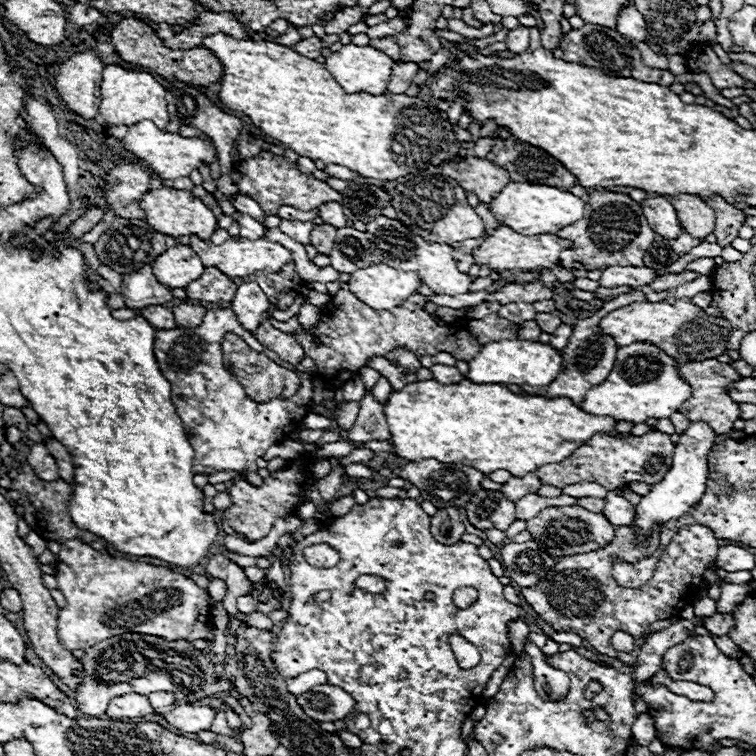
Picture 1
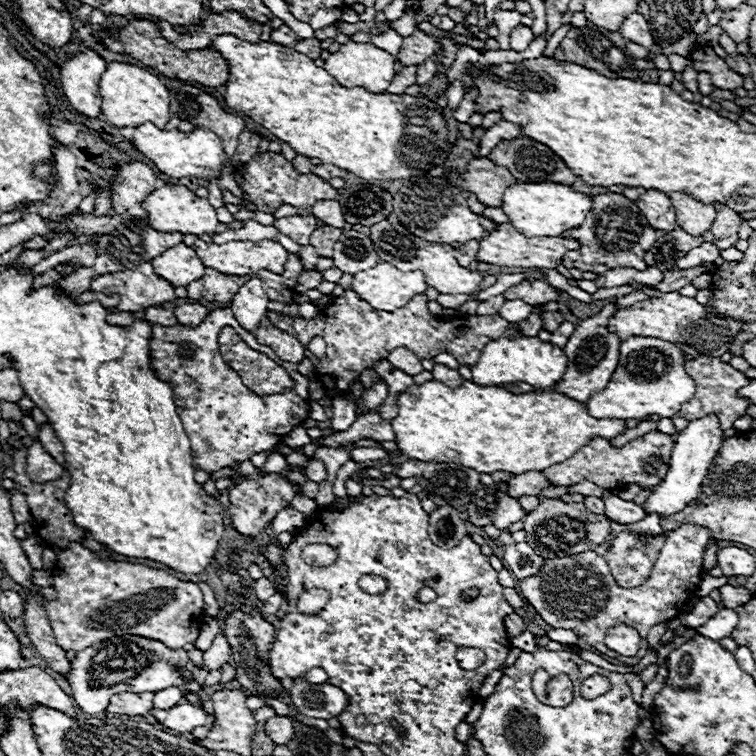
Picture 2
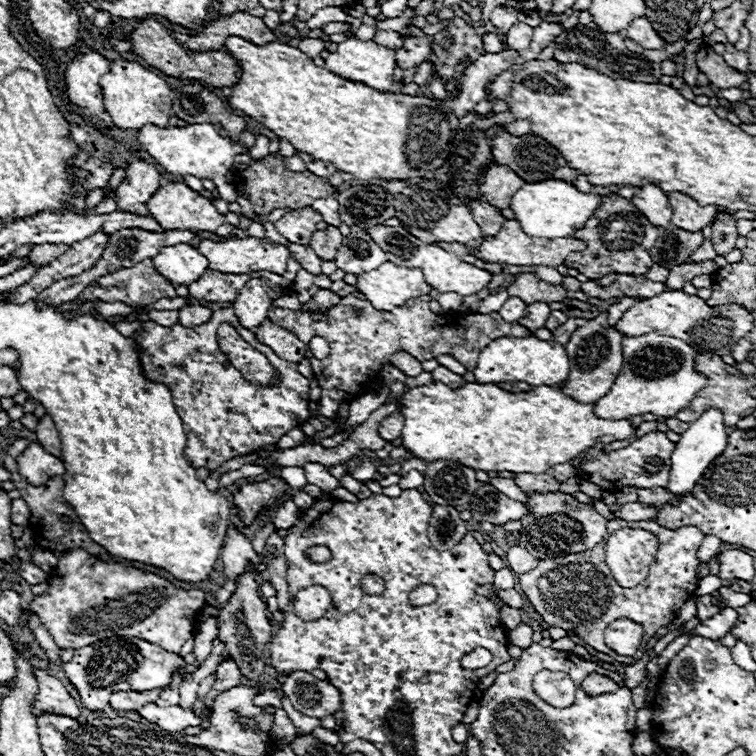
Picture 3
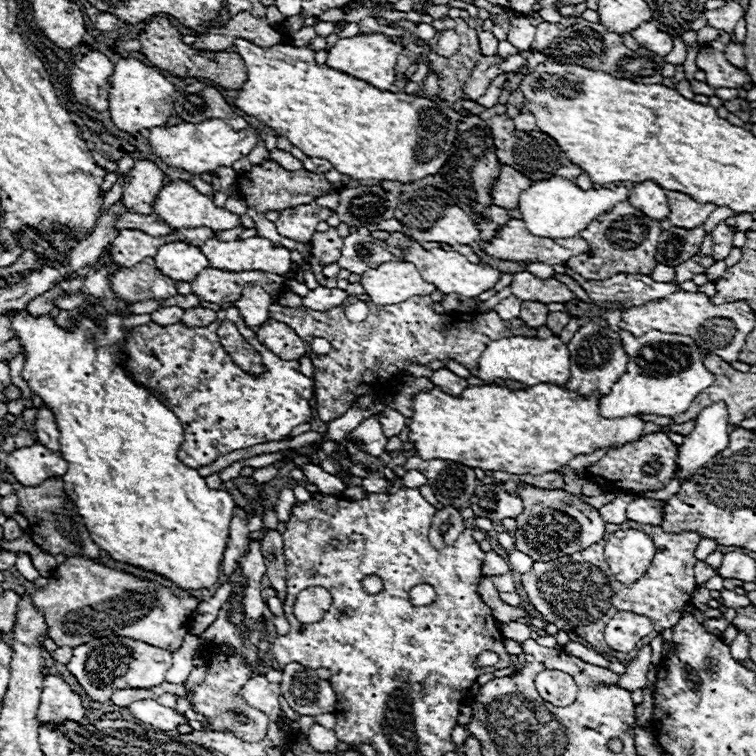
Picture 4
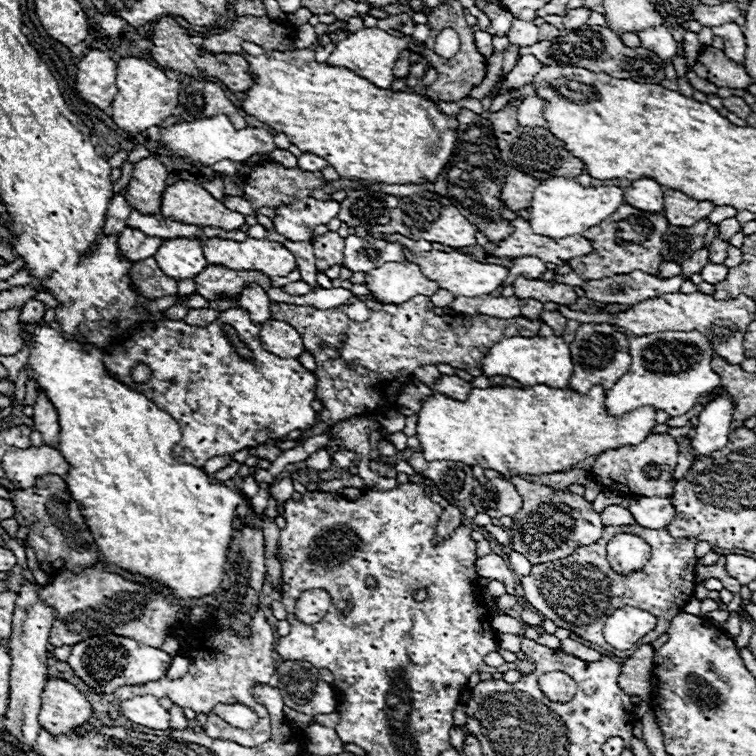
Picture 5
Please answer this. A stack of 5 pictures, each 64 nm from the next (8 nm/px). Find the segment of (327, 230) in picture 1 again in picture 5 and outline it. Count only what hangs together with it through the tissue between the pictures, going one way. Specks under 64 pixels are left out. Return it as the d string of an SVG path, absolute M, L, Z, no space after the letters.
M326 232L324 236L316 236L312 240L314 246L314 256L320 258L316 261L317 270L324 272L334 264L342 266L342 250L344 250L344 238L338 236L338 232Z

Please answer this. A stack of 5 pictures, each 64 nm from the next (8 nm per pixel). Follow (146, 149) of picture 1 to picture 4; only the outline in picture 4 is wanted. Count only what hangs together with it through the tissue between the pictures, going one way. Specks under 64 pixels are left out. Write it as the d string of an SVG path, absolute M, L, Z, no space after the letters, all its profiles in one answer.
M206 120L200 124L178 124L178 126L164 126L164 128L150 128L148 134L148 144L152 148L152 152L162 158L162 162L170 168L180 168L188 174L204 174L204 172L214 172L218 166L232 166L236 160L240 160L242 156L248 156L252 152L252 148L258 142L258 136L264 140L268 150L276 148L276 136L258 132L254 128L242 130L242 132L234 132L224 120Z

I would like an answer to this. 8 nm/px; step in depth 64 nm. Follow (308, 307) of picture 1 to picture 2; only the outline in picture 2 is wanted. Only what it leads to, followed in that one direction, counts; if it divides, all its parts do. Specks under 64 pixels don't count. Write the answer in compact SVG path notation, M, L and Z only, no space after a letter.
M302 302L302 304L298 304L298 314L300 314L300 318L304 318L304 320L316 318L318 312L320 312L318 306L312 304L312 302Z

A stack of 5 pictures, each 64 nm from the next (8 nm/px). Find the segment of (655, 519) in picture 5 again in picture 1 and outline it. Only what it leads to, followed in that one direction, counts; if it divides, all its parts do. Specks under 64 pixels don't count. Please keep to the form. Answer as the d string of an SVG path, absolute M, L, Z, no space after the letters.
M616 492L608 494L602 510L602 514L606 514L606 518L614 522L614 526L628 526L634 520L634 512L636 512L634 506L626 498L618 496Z

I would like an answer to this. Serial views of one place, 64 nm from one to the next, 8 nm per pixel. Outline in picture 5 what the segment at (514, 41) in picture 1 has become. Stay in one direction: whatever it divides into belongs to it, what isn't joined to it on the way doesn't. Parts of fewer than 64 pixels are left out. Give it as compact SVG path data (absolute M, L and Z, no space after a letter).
M514 18L512 28L508 32L508 40L520 48L532 46L538 42L538 26L534 26L532 22L524 22L524 20Z

